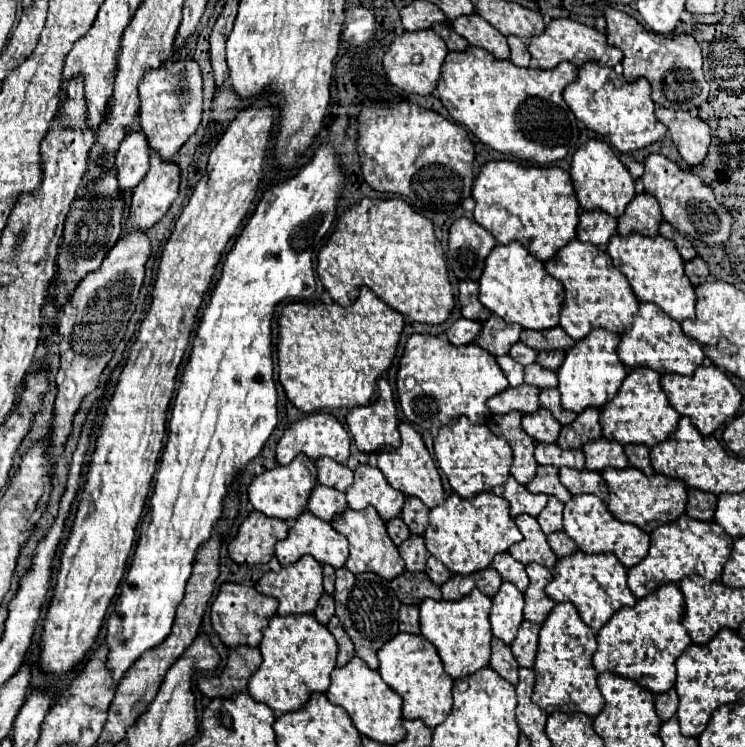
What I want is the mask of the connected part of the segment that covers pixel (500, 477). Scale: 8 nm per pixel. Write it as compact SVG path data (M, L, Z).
M460 416L451 427L443 426L435 438L435 458L445 472L451 488L461 498L473 498L481 492L491 492L503 486L509 478L509 466L513 460L511 446L505 438L495 436L485 424L473 424L466 416Z

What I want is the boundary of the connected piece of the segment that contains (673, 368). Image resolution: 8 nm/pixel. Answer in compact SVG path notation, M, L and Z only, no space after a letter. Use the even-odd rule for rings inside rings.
M649 302L639 306L633 326L621 336L617 354L627 368L653 368L659 374L683 374L683 376L693 376L693 370L697 370L697 366L701 366L705 360L701 344L693 342L693 338L687 338L679 322L661 312L657 304Z

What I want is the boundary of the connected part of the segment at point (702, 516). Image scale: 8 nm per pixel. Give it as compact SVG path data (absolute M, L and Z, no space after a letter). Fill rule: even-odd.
M687 490L689 494L689 502L687 502L687 516L697 518L701 522L711 522L715 516L715 508L717 508L717 496L709 494L709 492L701 492L701 490Z

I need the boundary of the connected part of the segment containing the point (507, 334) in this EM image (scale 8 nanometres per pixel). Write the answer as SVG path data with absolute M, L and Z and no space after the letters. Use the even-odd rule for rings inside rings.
M495 316L489 318L483 324L481 334L475 338L475 344L485 348L489 354L493 356L503 356L509 352L509 348L519 342L519 334L521 334L523 326L519 324L509 324L503 318Z

